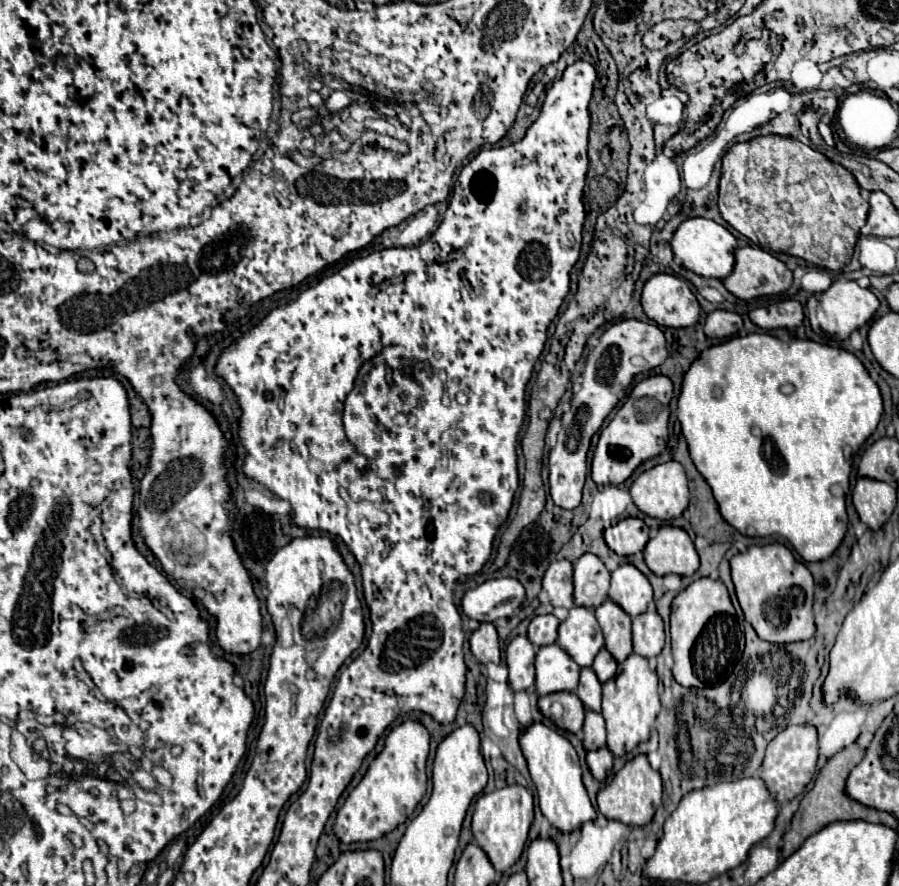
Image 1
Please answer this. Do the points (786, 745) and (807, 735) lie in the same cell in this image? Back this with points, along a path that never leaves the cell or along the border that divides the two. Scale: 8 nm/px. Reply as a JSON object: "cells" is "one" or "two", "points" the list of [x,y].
{"cells":"one","points":[[793,734]]}

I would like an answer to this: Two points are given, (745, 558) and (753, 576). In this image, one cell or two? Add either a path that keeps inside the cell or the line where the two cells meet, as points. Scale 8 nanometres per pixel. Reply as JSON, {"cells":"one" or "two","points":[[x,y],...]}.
{"cells":"one","points":[[751,567]]}

